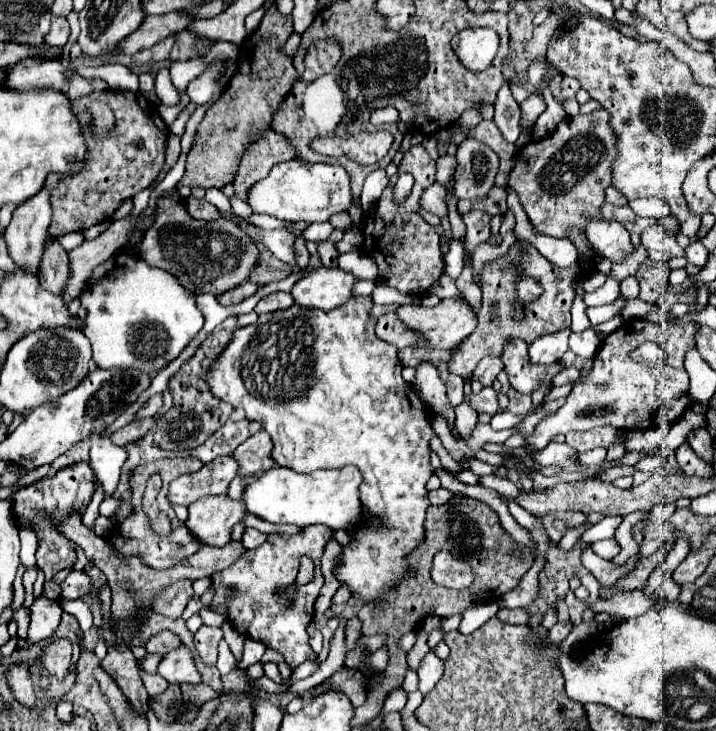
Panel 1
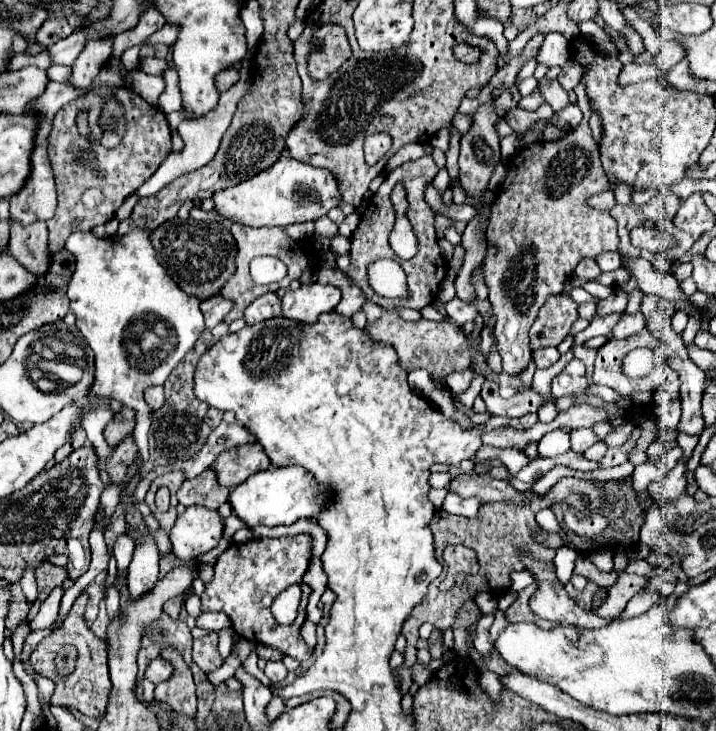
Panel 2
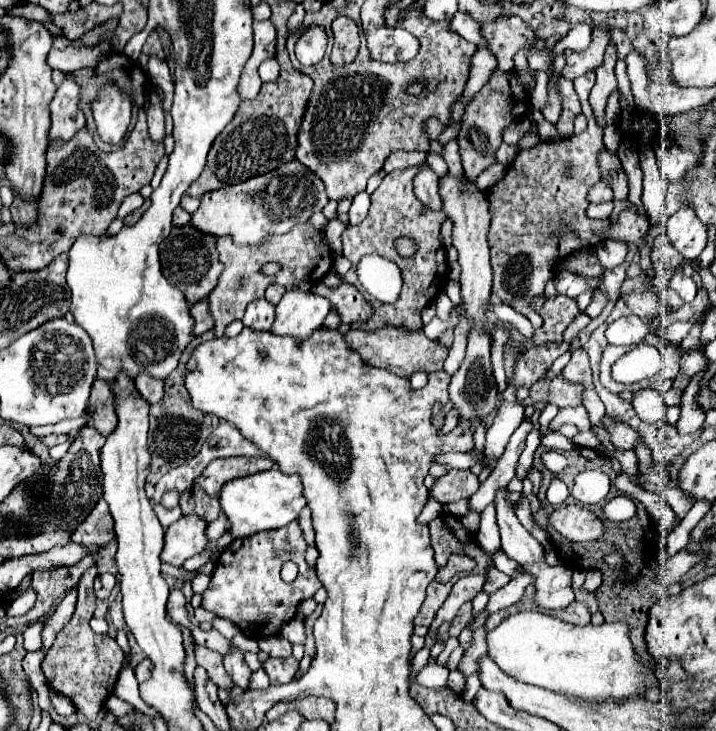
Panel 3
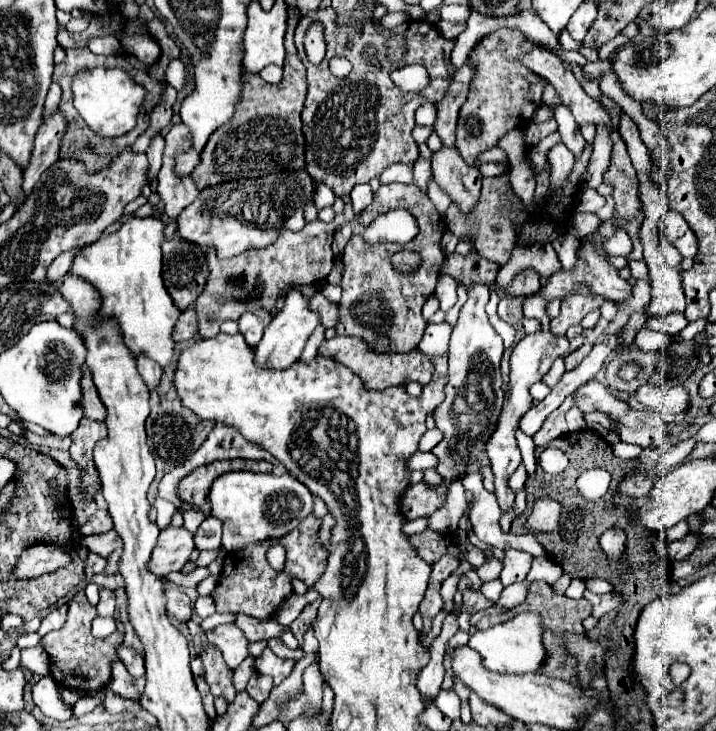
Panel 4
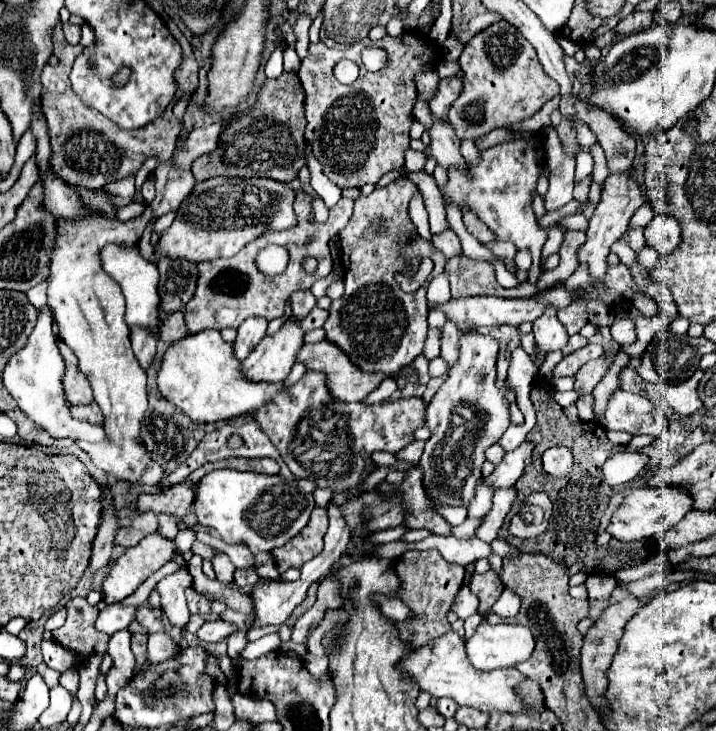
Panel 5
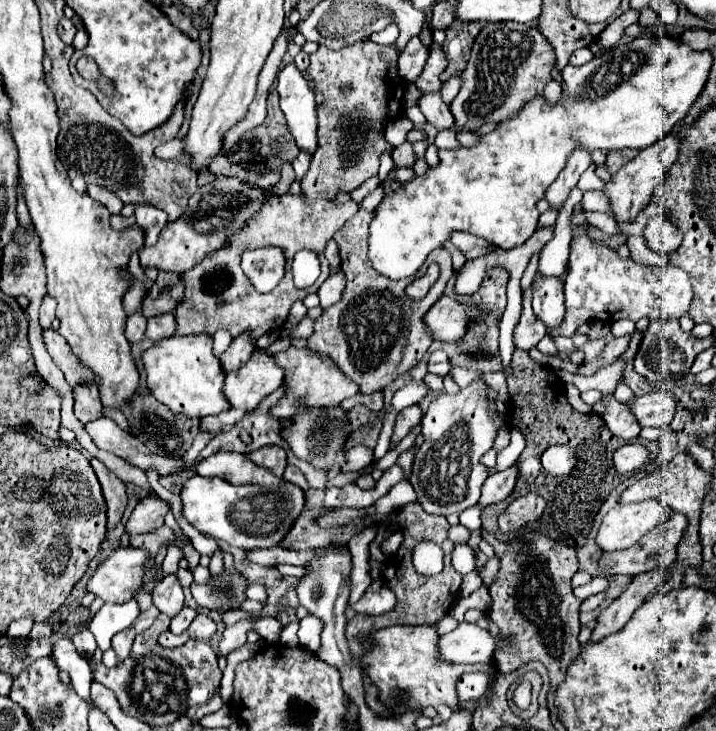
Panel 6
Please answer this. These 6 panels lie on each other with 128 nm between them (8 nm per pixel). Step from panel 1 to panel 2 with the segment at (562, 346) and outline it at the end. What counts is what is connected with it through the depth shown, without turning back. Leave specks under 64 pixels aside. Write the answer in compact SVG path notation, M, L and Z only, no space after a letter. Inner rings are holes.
M540 348L540 350L532 352L532 362L536 364L536 368L548 368L558 358L560 358L560 352L556 348Z

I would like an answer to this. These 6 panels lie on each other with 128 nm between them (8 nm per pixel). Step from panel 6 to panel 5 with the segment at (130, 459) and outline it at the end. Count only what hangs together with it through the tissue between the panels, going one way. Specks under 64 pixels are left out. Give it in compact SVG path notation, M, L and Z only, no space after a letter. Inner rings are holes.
M42 308L38 312L38 322L28 338L28 344L16 356L12 356L12 360L4 368L4 386L18 402L18 408L26 416L30 416L36 424L44 426L52 436L86 442L104 442L106 432L102 424L72 420L70 406L66 406L62 376L64 376L64 362L56 348L56 334L52 332L52 312L48 308Z

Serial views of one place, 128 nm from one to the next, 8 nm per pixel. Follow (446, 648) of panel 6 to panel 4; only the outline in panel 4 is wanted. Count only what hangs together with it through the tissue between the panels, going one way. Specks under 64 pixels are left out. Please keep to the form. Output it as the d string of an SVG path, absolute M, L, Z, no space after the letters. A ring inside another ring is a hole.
M524 612L516 614L514 618L496 624L486 630L478 630L468 646L472 646L480 658L484 668L490 672L500 672L500 674L524 674L524 672L538 672L540 666L546 660L544 644L542 644L542 628L540 628L540 616L534 612Z

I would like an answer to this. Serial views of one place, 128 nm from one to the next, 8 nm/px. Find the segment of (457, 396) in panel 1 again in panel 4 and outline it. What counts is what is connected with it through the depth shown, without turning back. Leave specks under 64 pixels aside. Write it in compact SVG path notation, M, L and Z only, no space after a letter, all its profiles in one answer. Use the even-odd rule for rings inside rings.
M334 336L332 340L324 340L320 344L318 354L324 358L332 358L344 364L346 368L350 368L354 374L358 374L366 390L384 390L388 386L398 386L398 384L408 384L408 382L418 382L424 386L432 378L432 362L420 350L404 354L404 356L380 356L376 352L368 352L362 340L356 340L350 336Z

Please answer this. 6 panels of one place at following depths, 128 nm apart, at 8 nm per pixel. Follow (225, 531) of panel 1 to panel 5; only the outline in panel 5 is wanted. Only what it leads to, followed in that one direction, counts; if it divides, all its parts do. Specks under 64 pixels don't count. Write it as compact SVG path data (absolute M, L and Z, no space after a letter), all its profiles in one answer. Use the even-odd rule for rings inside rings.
M158 532L156 534L150 534L146 536L144 540L140 540L140 544L132 546L132 548L126 548L124 554L110 566L110 572L108 576L104 578L102 582L102 600L106 604L116 604L124 598L128 598L130 594L134 594L138 590L138 586L150 576L154 574L156 570L160 570L166 562L170 560L176 560L176 562L185 568L185 560L182 556L174 556L174 540L166 540L162 538Z

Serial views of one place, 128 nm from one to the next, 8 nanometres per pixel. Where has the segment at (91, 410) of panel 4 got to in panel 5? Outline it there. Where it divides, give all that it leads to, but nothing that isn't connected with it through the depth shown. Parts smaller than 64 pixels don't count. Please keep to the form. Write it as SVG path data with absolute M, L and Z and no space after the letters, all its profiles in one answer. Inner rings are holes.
M56 340L56 346L58 346L60 356L66 364L66 372L64 372L62 380L64 380L64 390L66 390L68 400L72 404L90 404L94 400L92 388L90 388L88 378L78 370L76 356L72 356L72 350L62 340Z

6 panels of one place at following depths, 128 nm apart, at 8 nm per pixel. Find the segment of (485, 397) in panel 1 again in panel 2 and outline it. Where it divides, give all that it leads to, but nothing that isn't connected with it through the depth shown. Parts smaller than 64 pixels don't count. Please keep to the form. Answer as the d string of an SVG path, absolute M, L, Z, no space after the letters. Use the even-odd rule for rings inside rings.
M486 378L486 382L482 384L480 396L486 402L490 414L508 416L508 418L520 418L524 414L538 412L548 402L548 398L542 396L542 394L538 394L536 390L524 390L524 392L516 394L514 398L504 400L498 394L498 384L492 378Z

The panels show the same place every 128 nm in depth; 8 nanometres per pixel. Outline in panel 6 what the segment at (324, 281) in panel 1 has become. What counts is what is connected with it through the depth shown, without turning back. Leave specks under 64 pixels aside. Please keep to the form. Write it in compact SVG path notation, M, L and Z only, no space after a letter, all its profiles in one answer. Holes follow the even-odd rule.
M254 352L252 358L236 372L230 372L224 380L224 388L222 388L222 394L224 398L228 400L230 408L218 416L208 416L208 418L202 418L200 420L200 430L204 432L210 432L210 434L220 434L222 430L226 428L232 428L236 426L244 416L246 412L252 412L254 408L258 408L258 404L270 396L274 390L278 390L282 386L282 380L284 380L284 372L280 372L280 368L276 368L276 364L272 364L272 356L264 354L264 352Z

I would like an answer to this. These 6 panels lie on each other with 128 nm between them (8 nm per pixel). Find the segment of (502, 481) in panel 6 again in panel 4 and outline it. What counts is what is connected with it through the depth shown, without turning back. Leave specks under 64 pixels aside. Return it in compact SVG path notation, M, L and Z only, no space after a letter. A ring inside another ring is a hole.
M570 394L570 396L560 404L560 408L554 410L552 416L548 416L548 420L542 424L542 428L532 436L536 448L540 448L540 446L542 446L542 448L548 446L554 438L560 438L564 432L568 432L568 426L566 426L564 414L566 414L572 406L576 406L574 394Z

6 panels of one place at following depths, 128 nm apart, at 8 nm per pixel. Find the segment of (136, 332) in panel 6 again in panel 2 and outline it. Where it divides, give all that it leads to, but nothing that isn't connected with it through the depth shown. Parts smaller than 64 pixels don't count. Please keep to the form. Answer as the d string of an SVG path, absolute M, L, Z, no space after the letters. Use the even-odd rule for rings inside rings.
M162 386L146 388L146 390L144 390L144 400L146 400L154 410L158 410L158 408L164 404L164 388L162 388Z

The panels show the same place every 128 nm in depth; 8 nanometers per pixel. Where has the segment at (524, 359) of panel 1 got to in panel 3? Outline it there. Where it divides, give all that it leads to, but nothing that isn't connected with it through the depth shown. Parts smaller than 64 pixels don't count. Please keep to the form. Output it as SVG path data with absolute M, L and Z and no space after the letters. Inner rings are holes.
M596 70L586 72L574 80L574 88L586 112L588 128L560 142L538 142L532 148L520 148L516 160L508 166L506 176L488 190L490 202L490 264L492 264L492 292L524 314L532 326L542 326L540 314L530 310L534 296L544 292L544 284L552 278L556 260L566 258L588 246L596 246L596 232L608 220L590 220L586 216L586 194L592 184L600 180L598 154L604 148L602 128L596 122L588 102L590 90L596 82Z

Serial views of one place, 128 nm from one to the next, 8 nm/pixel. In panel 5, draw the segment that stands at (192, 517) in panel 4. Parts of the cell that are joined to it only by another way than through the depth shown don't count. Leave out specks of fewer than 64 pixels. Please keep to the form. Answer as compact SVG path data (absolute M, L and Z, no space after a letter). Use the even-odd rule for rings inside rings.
M186 528L186 530L178 532L176 538L174 538L174 542L176 542L176 552L178 552L178 554L188 552L190 546L194 544L194 540L196 540L196 538L194 538L194 528Z

